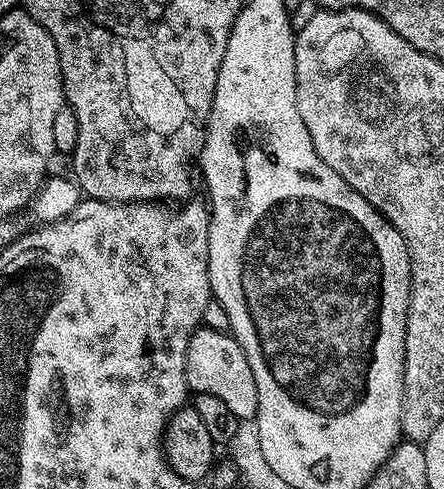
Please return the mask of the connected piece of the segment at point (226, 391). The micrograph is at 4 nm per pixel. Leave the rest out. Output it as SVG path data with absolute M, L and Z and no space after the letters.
M202 325L196 327L187 350L187 385L195 393L213 393L221 397L240 421L254 420L257 414L257 381L253 369L249 369L247 354L234 335L226 331L214 331Z

